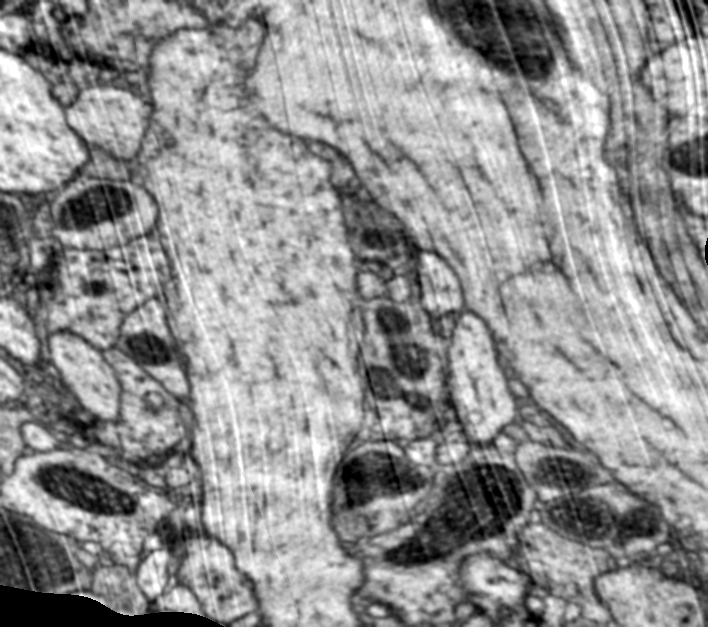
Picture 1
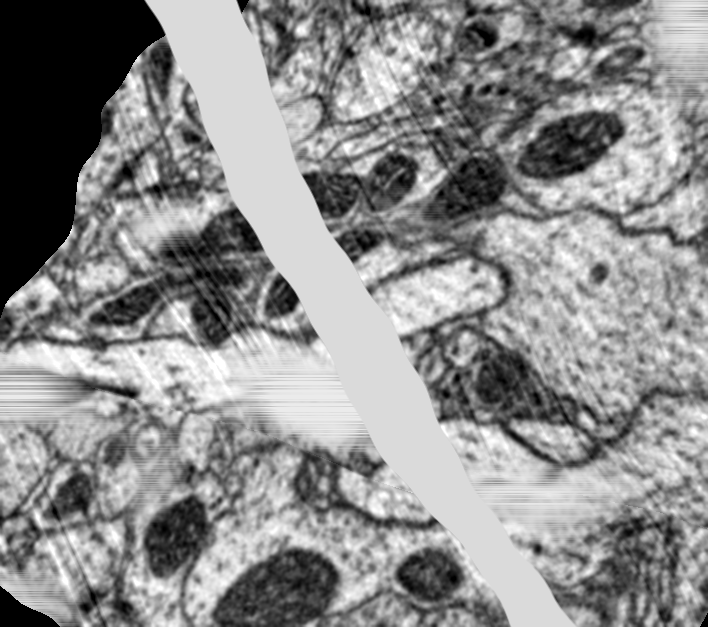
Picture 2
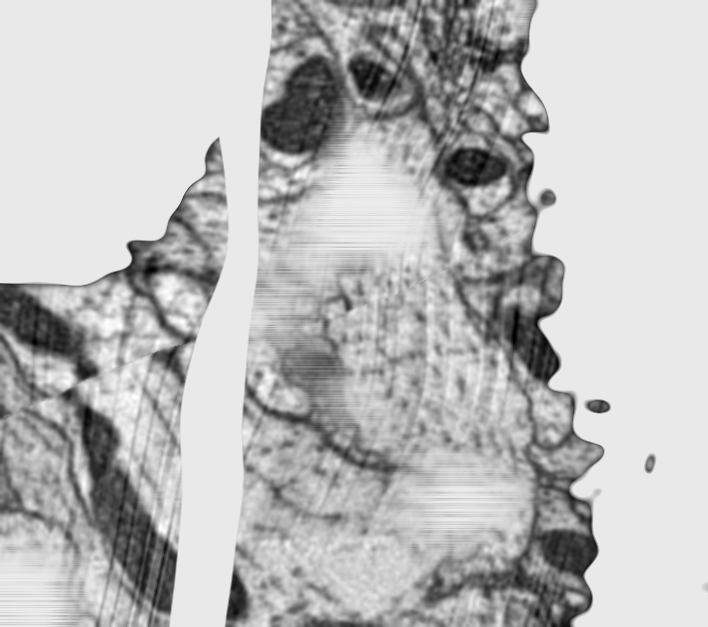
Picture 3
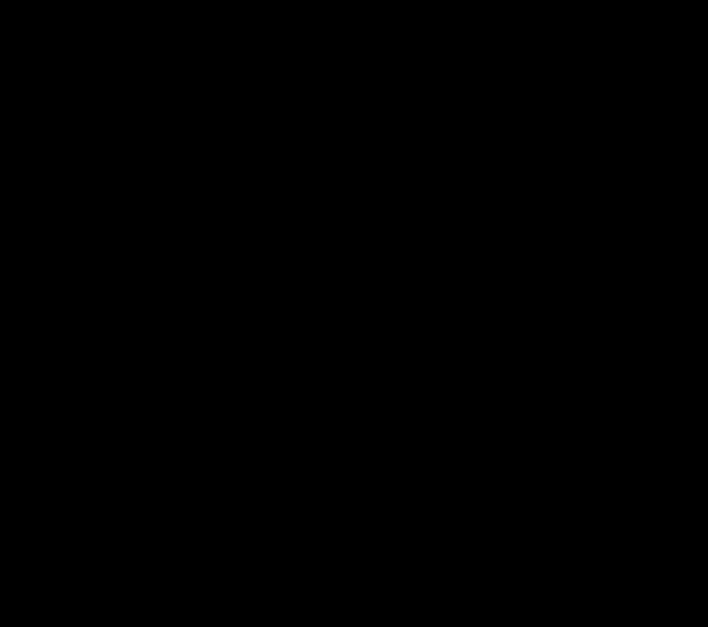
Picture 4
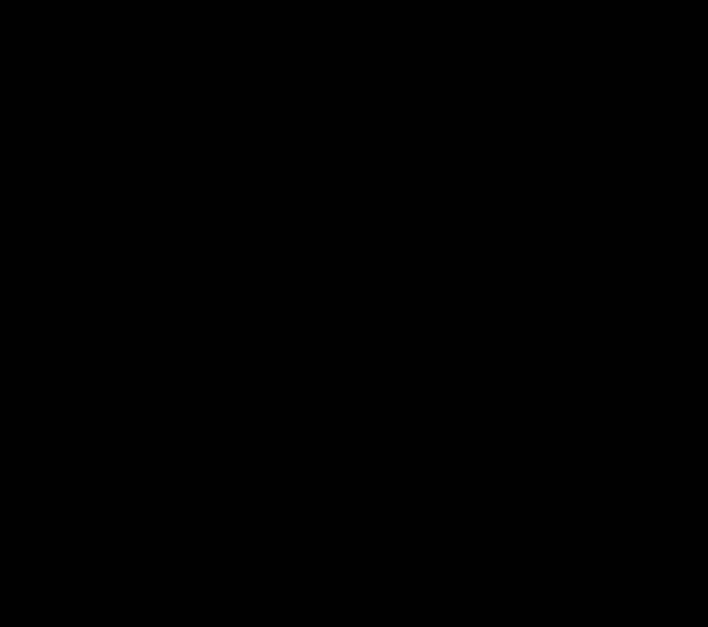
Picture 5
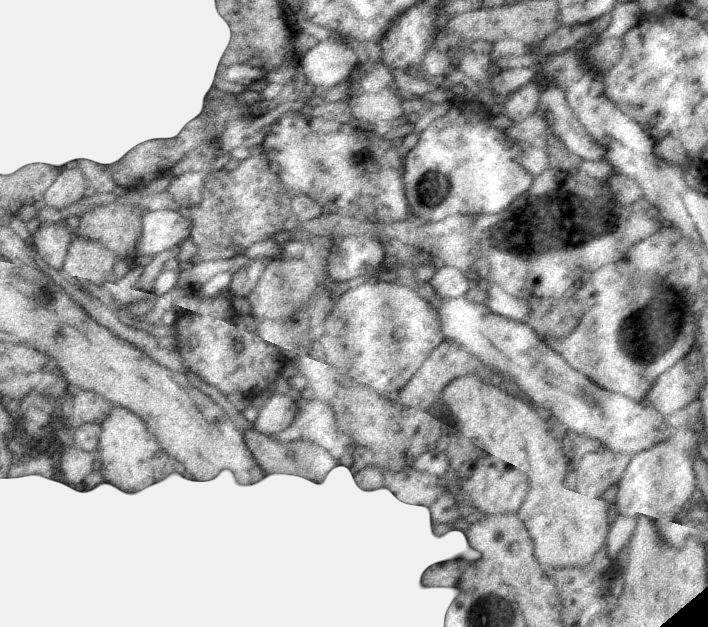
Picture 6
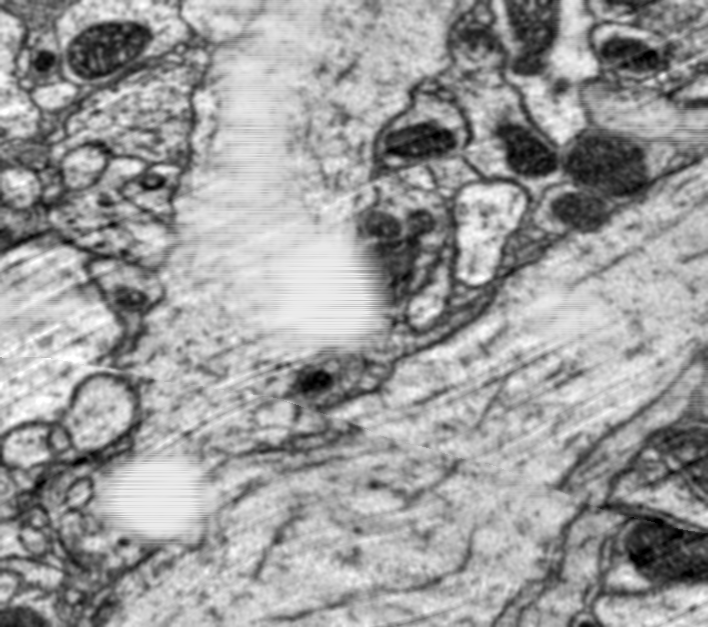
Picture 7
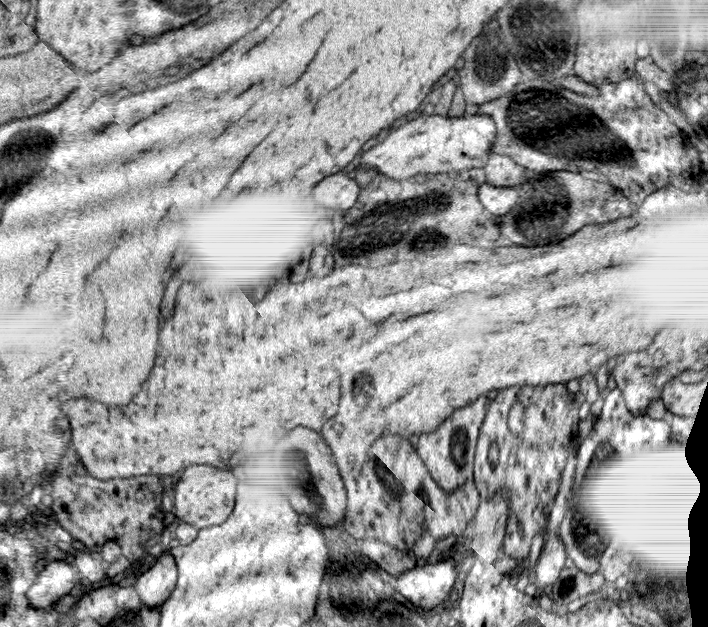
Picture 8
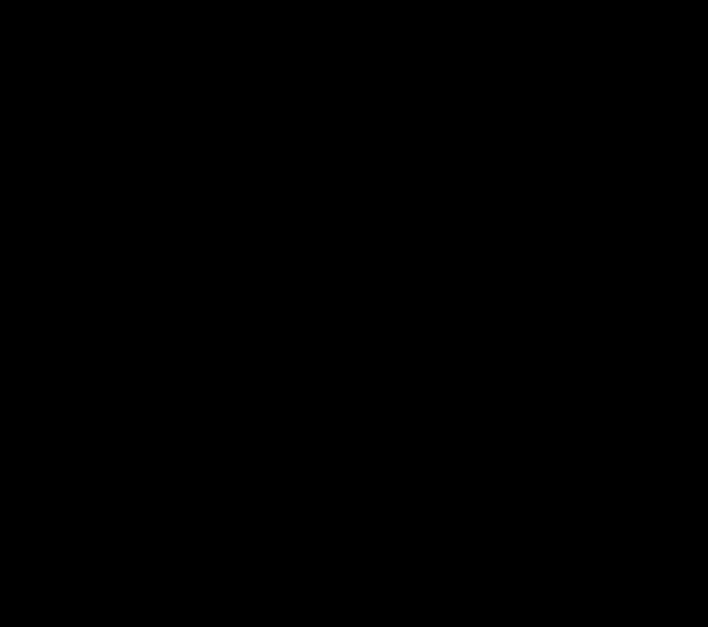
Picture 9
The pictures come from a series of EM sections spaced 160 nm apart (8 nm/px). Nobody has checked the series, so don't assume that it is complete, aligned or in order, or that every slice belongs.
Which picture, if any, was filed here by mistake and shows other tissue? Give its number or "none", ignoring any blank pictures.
6

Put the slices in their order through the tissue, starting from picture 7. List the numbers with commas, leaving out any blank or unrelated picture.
7, 8, 1, 3, 2

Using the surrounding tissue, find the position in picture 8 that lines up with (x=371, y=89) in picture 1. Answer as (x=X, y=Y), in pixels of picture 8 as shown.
(x=103, y=255)

